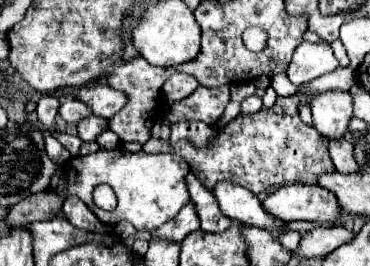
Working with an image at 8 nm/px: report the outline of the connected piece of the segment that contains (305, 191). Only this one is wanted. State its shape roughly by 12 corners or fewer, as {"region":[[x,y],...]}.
{"region":[[290,183],[260,203],[284,221],[334,221],[336,197]]}

